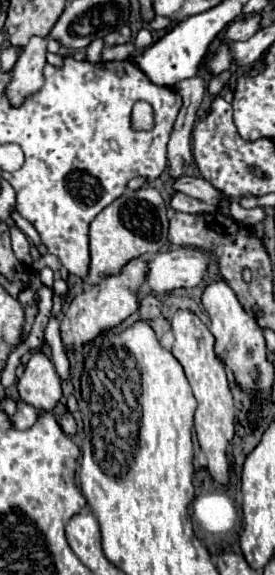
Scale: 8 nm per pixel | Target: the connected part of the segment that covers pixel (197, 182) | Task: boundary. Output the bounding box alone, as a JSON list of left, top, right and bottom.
[172,175,222,205]

